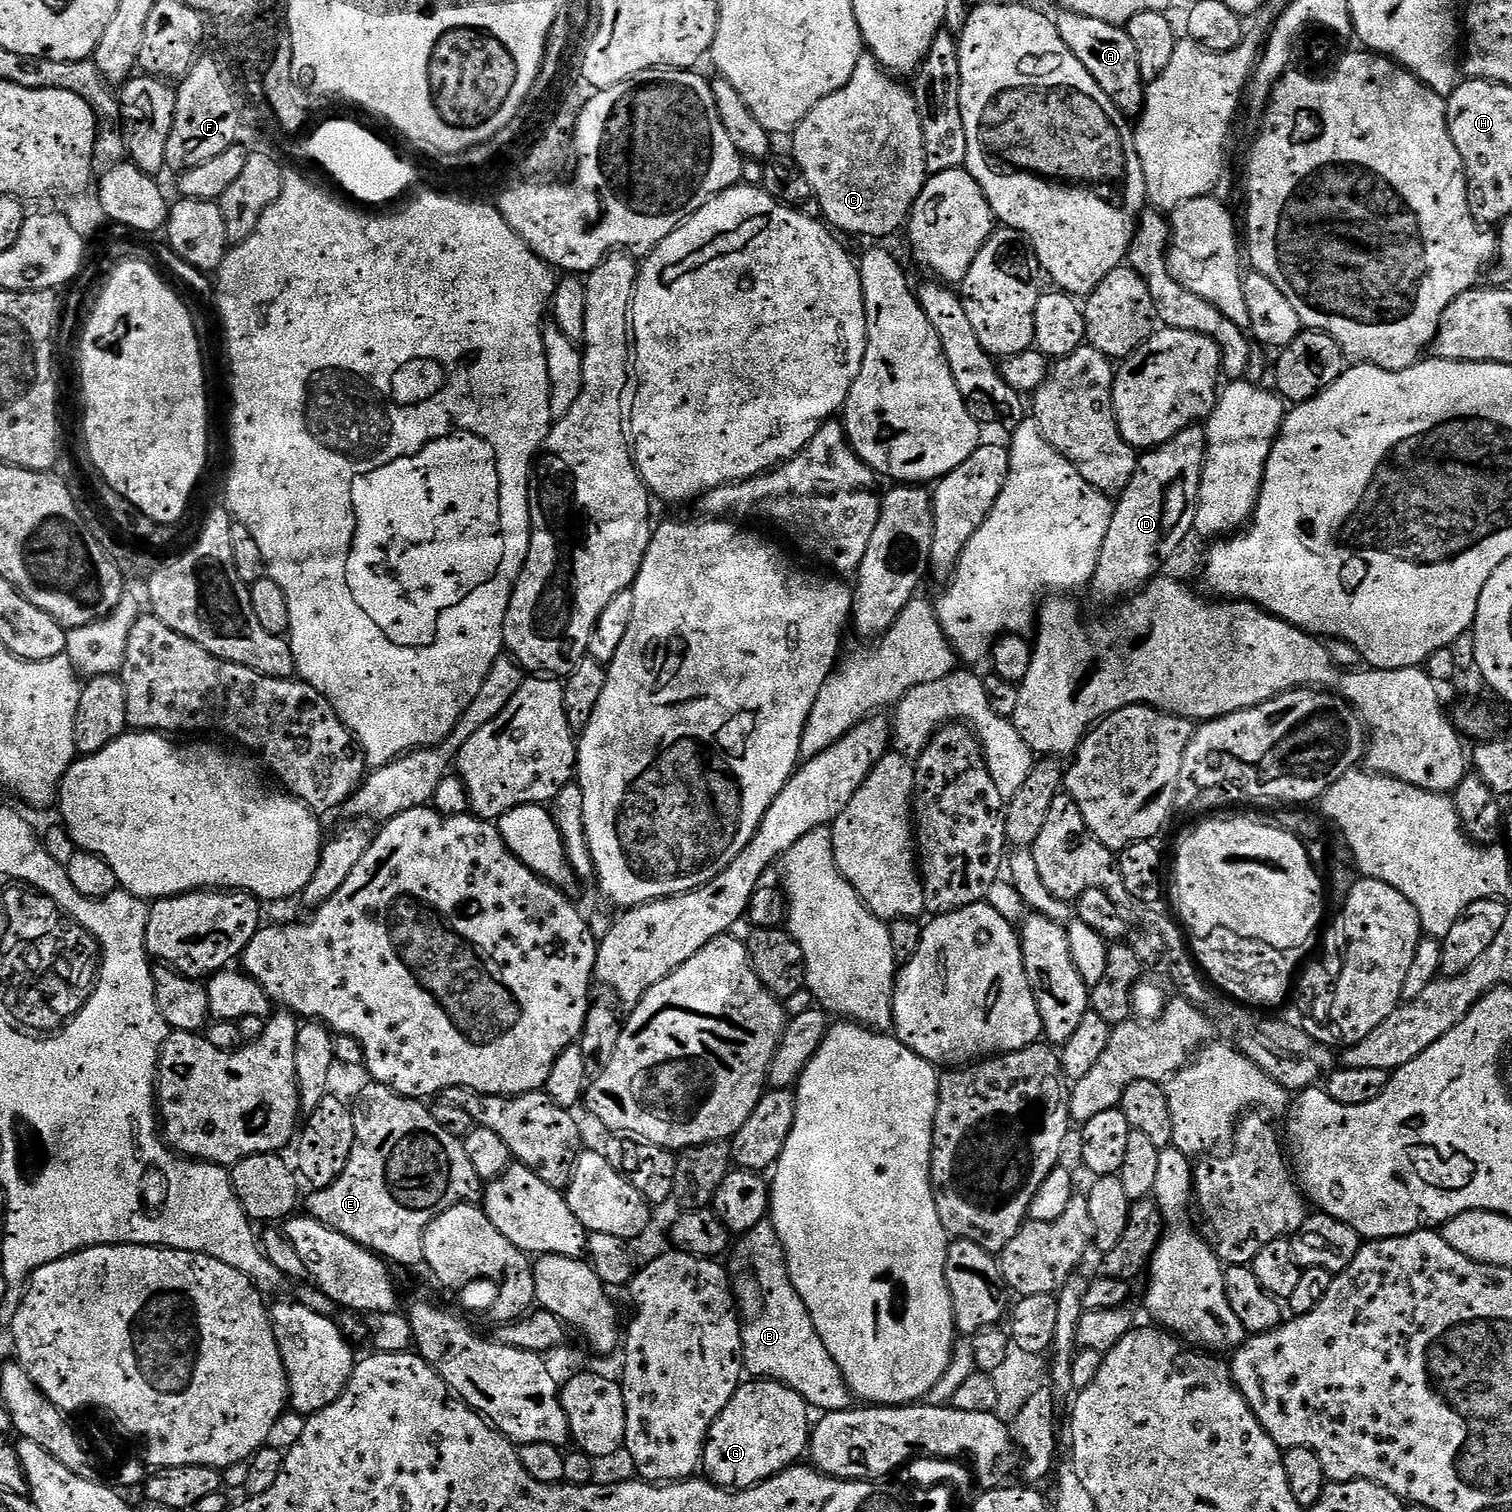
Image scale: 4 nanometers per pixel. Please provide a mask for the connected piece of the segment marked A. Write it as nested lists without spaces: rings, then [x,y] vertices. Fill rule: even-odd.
[[[1060,10],[1057,13],[1054,19],[1058,34],[1062,34],[1062,42],[1066,42],[1074,58],[1078,58],[1078,62],[1082,62],[1086,70],[1090,70],[1094,82],[1102,86],[1106,98],[1110,98],[1110,102],[1114,102],[1114,106],[1125,117],[1135,117],[1144,107],[1146,85],[1140,79],[1138,54],[1134,50],[1134,42],[1130,42],[1128,31],[1119,24],[1107,24],[1098,18],[1079,16],[1077,12]]]

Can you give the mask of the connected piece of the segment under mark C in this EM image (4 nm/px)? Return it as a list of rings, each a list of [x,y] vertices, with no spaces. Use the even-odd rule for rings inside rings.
[[[860,56],[850,82],[842,90],[834,90],[830,98],[822,98],[791,133],[790,155],[810,182],[815,203],[820,203],[819,215],[837,233],[894,235],[907,225],[914,202],[928,181],[916,98],[909,85],[896,80],[873,56]]]

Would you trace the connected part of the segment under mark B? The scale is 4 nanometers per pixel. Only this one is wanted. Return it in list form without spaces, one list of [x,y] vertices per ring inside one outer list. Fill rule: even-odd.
[[[771,1219],[758,1222],[754,1230],[743,1233],[735,1241],[731,1256],[744,1279],[740,1285],[735,1285],[734,1292],[742,1305],[740,1337],[747,1375],[785,1384],[802,1394],[809,1409],[820,1408],[821,1413],[853,1407],[854,1397],[838,1362],[834,1362],[830,1350],[826,1350],[826,1342],[822,1342],[806,1310],[806,1302],[802,1302],[798,1290],[794,1290],[784,1247]]]

